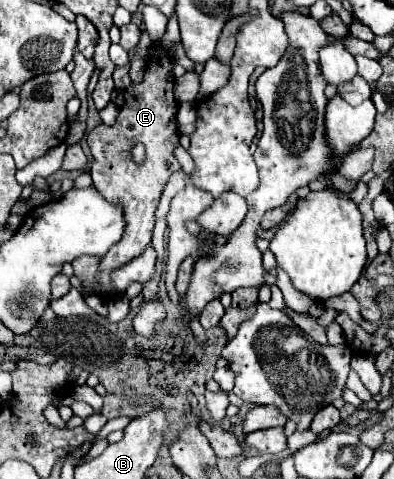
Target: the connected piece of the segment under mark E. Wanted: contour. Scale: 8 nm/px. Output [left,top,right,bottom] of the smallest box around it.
[85,49,179,295]

